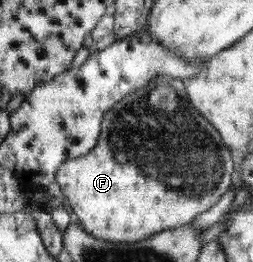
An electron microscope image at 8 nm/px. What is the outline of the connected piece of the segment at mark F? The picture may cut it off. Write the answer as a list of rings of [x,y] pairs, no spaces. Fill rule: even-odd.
[[[160,74],[107,112],[98,145],[85,156],[63,163],[56,175],[74,211],[73,218],[79,220],[88,233],[104,241],[138,243],[161,231],[188,224],[200,213],[212,209],[232,185],[234,161],[218,129],[192,107],[186,82]]]

